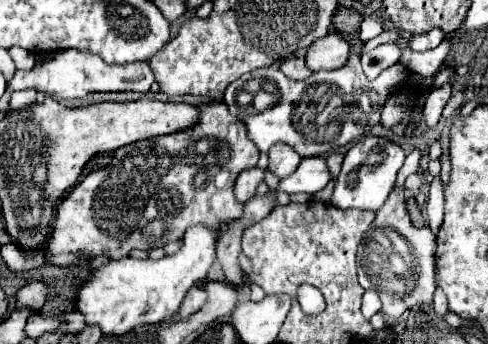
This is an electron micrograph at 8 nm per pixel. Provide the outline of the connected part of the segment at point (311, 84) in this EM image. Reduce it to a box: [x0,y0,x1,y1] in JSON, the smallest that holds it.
[224,52,410,158]

